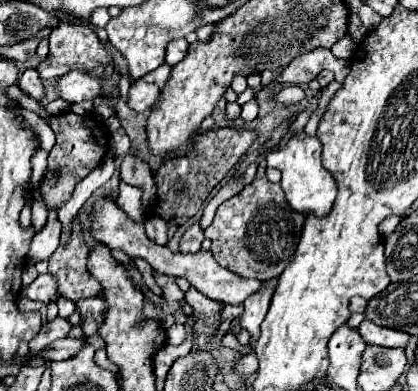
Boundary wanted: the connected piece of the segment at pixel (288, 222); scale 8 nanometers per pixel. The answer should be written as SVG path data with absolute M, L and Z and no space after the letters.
M261 160L255 180L217 208L215 220L205 230L205 236L213 242L211 252L217 264L225 264L225 268L235 274L251 274L251 278L257 280L271 280L279 278L289 264L301 236L303 220L305 216L301 212L289 208L281 186L271 184L265 178L265 162Z

